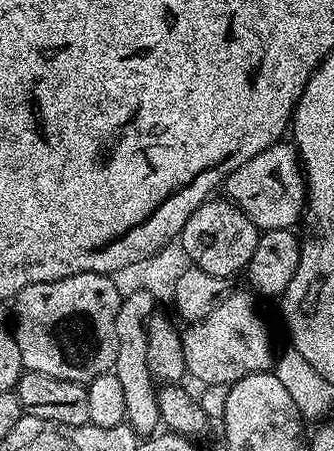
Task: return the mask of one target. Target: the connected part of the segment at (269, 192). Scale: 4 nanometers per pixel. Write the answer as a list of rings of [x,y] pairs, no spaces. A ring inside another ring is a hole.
[[[279,141],[264,149],[264,153],[256,153],[252,161],[244,161],[240,169],[226,178],[224,195],[255,223],[260,232],[297,228],[303,222],[308,206],[306,172],[302,170],[298,148],[293,142]]]

